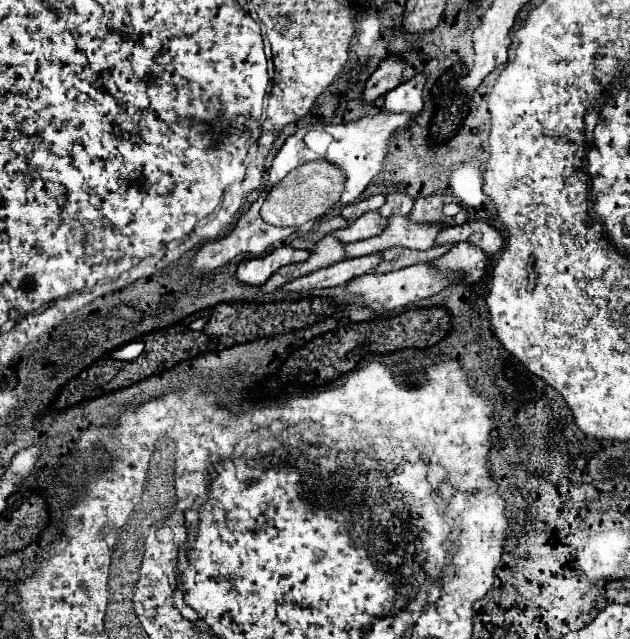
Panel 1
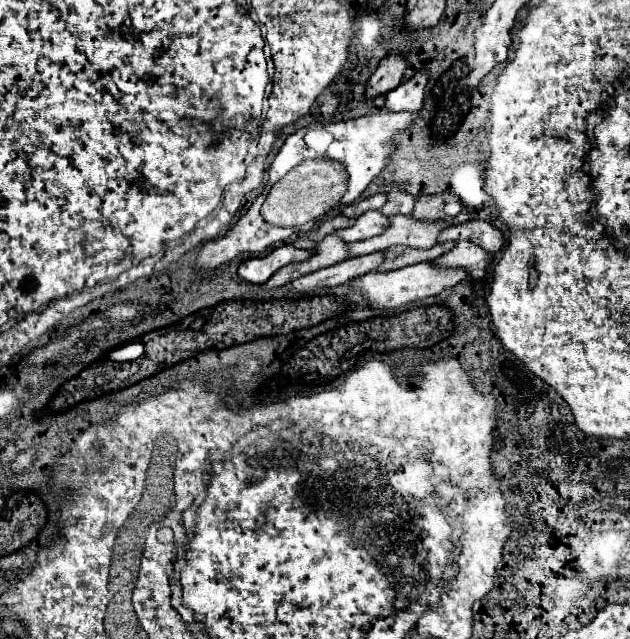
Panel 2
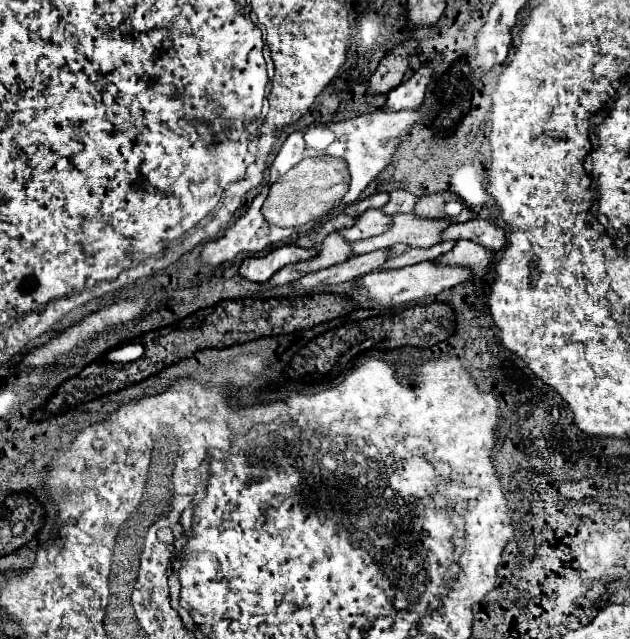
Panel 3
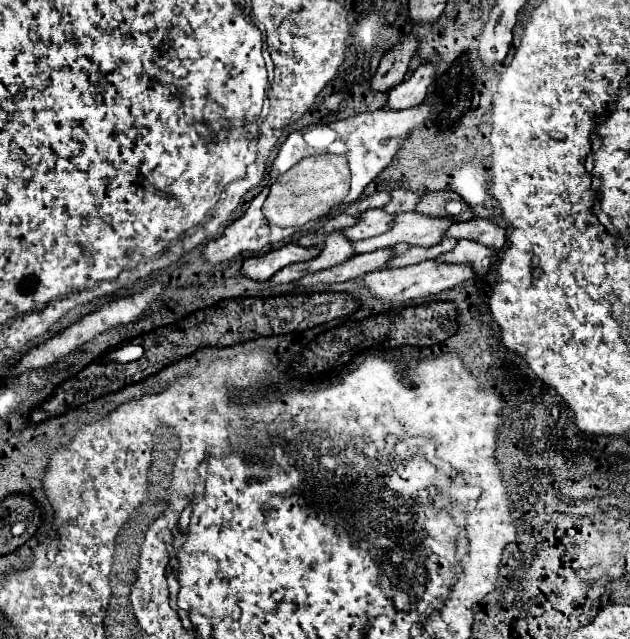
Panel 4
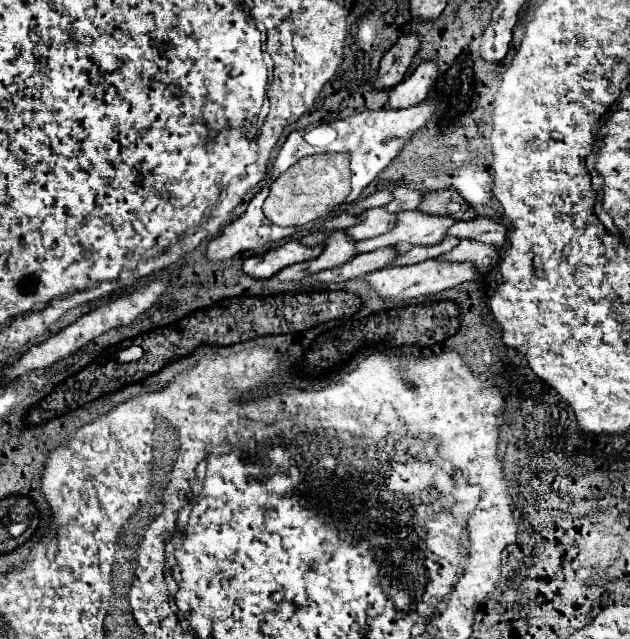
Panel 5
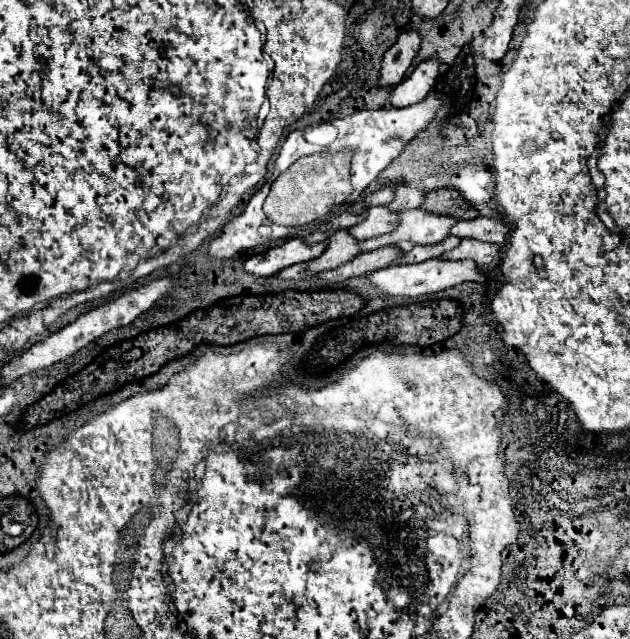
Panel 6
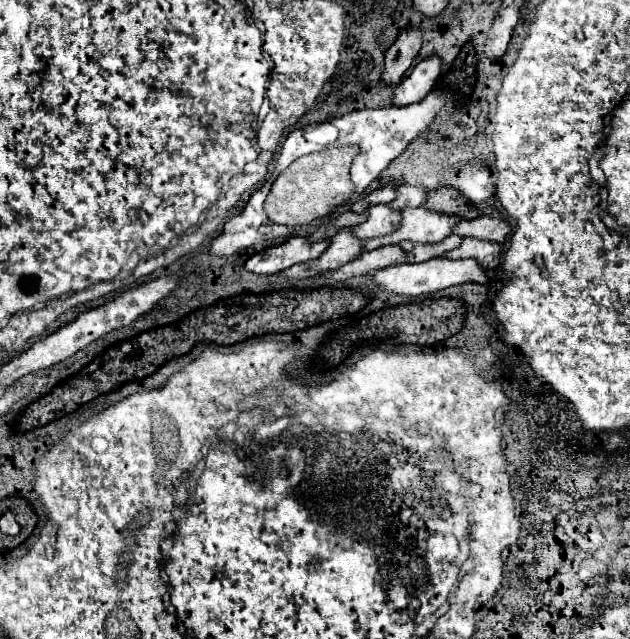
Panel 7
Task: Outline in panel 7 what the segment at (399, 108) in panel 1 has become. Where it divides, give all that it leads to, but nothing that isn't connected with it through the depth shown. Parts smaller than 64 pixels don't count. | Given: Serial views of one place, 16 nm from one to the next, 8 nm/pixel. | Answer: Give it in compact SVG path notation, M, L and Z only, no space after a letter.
M428 58L422 60L414 72L404 78L396 88L394 88L394 96L392 96L392 104L416 104L420 102L430 88L434 86L436 76L440 74L440 60L438 58Z

